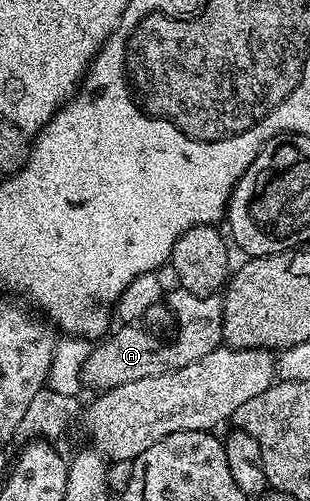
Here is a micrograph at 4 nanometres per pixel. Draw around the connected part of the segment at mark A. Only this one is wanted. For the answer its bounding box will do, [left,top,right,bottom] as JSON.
[81,287,222,391]

